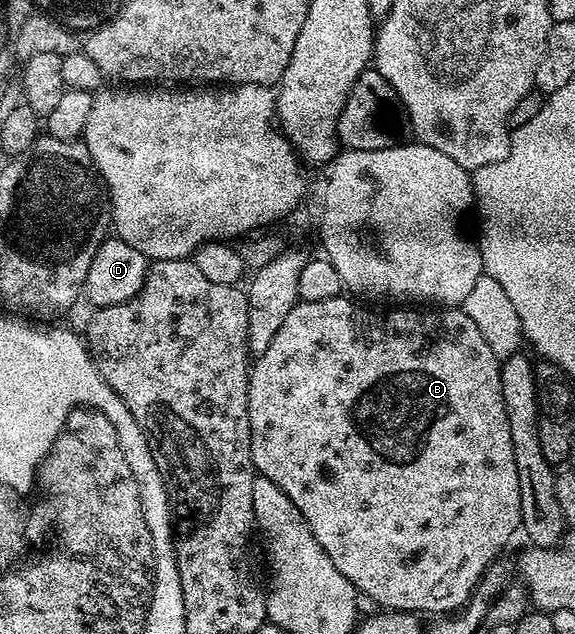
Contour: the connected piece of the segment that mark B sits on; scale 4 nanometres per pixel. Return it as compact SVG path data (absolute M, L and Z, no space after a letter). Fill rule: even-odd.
M341 295L334 299L300 301L297 303L290 313L286 315L286 319L282 322L282 327L279 327L278 333L274 335L274 339L271 340L266 351L262 351L255 358L248 375L248 410L250 411L250 435L252 436L252 467L259 476L278 483L278 487L282 487L282 491L286 491L286 495L292 500L294 507L298 507L298 511L306 519L306 523L310 527L314 539L318 539L322 551L326 551L326 555L330 555L330 563L334 563L334 567L338 567L338 571L342 571L342 575L346 575L346 579L356 588L356 592L367 593L369 602L375 603L385 610L400 610L417 615L425 615L424 613L448 615L453 611L459 610L468 601L475 591L476 585L479 583L483 573L488 569L488 565L501 556L502 551L500 551L500 548L515 533L518 533L518 530L521 528L518 470L514 463L514 448L510 439L510 424L506 417L506 406L502 399L502 379L500 378L502 361L501 358L494 355L494 351L490 351L490 343L486 343L486 338L482 336L482 331L478 331L474 319L470 319L470 315L466 315L463 308L392 307L396 309L388 309L385 313L375 313L372 309L363 309L362 306L355 305L351 301L353 298L351 296L348 296L348 298L347 296Z

